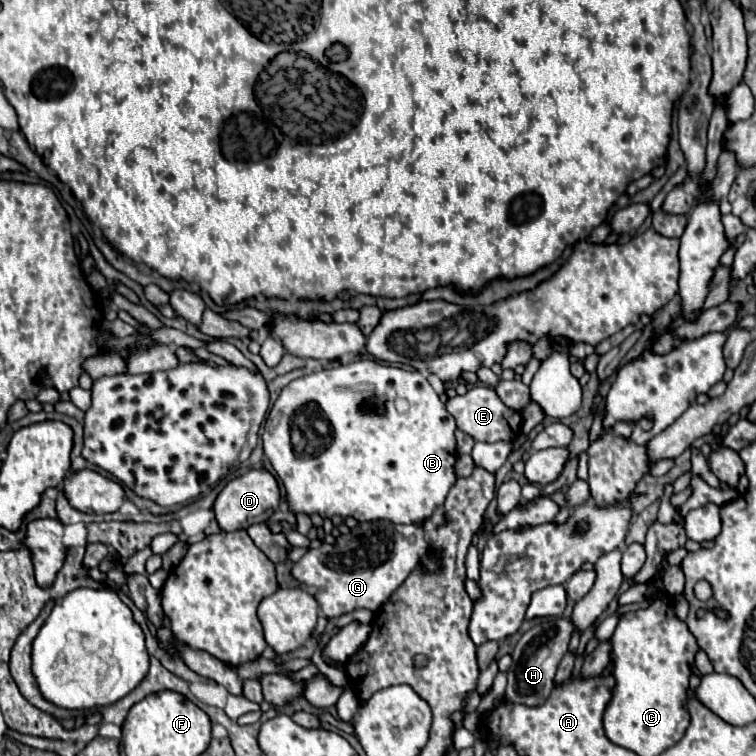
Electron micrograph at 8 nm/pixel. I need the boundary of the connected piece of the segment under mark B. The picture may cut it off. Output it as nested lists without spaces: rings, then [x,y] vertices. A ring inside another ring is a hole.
[[[358,360],[358,362],[348,364],[348,366],[338,366],[338,368],[320,370],[320,372],[302,376],[296,382],[290,382],[286,388],[282,388],[278,400],[274,402],[274,406],[272,406],[270,414],[268,414],[262,440],[264,440],[264,454],[270,460],[272,468],[276,470],[278,478],[284,484],[287,508],[292,514],[320,514],[322,518],[332,518],[332,516],[348,518],[348,516],[352,516],[358,522],[390,520],[394,524],[420,524],[420,522],[424,522],[424,520],[428,520],[428,518],[434,516],[434,512],[444,504],[450,486],[454,486],[454,482],[456,482],[456,472],[454,472],[454,464],[456,464],[456,438],[454,438],[454,432],[456,432],[456,422],[448,414],[446,406],[440,402],[438,394],[434,392],[434,388],[426,380],[426,376],[422,376],[416,370],[402,370],[402,368],[396,368],[396,366],[380,364],[376,360]],[[394,400],[402,400],[404,410],[398,408],[398,404]],[[306,404],[316,404],[318,406],[318,410],[328,420],[328,430],[326,432],[314,430],[314,438],[310,438],[310,444],[302,444],[302,448],[296,450],[294,444],[292,444],[292,418],[294,418],[296,410],[300,410]]]

